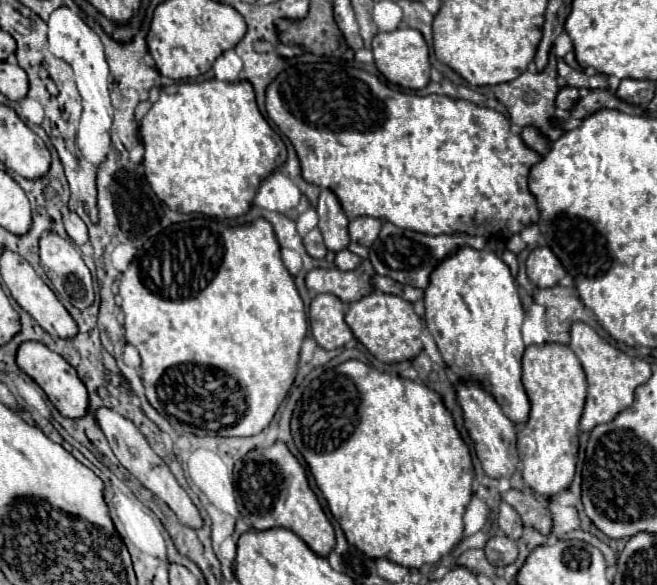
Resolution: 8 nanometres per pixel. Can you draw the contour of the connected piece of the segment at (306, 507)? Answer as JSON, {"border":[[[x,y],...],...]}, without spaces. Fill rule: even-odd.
{"border":[[[277,441],[267,449],[249,451],[243,457],[243,465],[239,461],[235,467],[235,489],[239,511],[251,521],[253,529],[265,531],[271,527],[285,527],[299,535],[315,555],[327,557],[331,553],[335,545],[333,527],[315,493],[309,489],[301,463],[291,455],[285,443]]]}

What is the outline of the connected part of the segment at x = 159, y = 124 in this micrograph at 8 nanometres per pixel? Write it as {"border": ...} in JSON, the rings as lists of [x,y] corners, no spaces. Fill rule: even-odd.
{"border":[[[209,79],[201,83],[175,83],[163,87],[159,101],[151,105],[149,113],[139,123],[139,137],[145,149],[141,161],[145,167],[145,179],[155,195],[169,209],[179,213],[203,213],[209,217],[235,219],[249,211],[259,181],[267,177],[267,173],[279,169],[287,159],[285,143],[259,113],[249,81],[223,83]]]}

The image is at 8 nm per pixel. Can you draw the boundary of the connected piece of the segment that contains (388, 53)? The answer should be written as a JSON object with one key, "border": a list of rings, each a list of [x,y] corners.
{"border":[[[405,27],[395,29],[391,33],[377,33],[373,41],[373,55],[377,69],[389,83],[399,85],[403,89],[423,89],[429,83],[429,49],[423,35],[417,29]]]}

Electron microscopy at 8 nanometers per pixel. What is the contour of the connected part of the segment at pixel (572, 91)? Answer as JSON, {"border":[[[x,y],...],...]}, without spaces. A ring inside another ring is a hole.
{"border":[[[563,87],[563,89],[559,89],[559,93],[555,97],[555,107],[569,111],[571,105],[575,105],[577,99],[579,99],[579,89],[577,87]]]}

